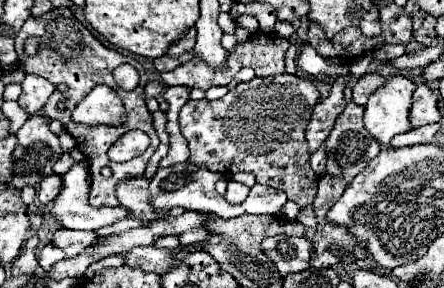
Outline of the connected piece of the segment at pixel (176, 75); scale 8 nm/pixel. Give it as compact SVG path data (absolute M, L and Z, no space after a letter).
M196 58L174 68L172 72L162 72L160 78L166 86L188 86L188 88L200 88L200 90L210 88L210 72Z

